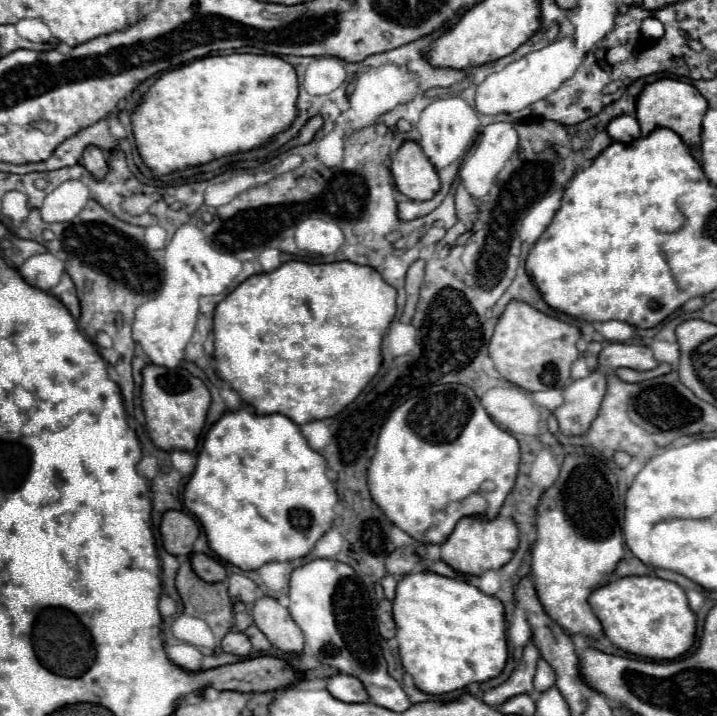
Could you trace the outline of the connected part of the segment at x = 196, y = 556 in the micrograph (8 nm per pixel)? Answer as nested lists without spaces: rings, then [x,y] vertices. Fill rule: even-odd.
[[[193,553],[191,555],[191,567],[197,573],[197,577],[207,581],[207,583],[225,581],[225,577],[227,577],[225,565],[219,559],[213,559],[205,553]]]

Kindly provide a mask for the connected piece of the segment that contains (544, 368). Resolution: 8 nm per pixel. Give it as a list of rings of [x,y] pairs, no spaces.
[[[509,301],[495,325],[489,343],[489,357],[493,359],[495,369],[503,379],[525,391],[565,387],[569,383],[571,365],[579,357],[579,339],[581,331],[575,325],[551,317],[543,311],[537,311],[529,303]]]

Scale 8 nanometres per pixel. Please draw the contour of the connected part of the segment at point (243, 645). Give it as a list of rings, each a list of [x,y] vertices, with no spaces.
[[[229,631],[223,637],[221,647],[223,647],[225,653],[233,653],[233,655],[239,655],[239,657],[247,657],[251,653],[249,639],[243,633],[239,633],[239,631]]]

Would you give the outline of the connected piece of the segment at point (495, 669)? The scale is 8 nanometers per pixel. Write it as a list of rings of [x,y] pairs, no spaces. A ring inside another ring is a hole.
[[[431,571],[403,575],[397,583],[393,599],[393,617],[397,623],[397,641],[402,666],[413,677],[415,685],[425,693],[443,695],[455,689],[463,689],[469,683],[483,683],[491,677],[497,677],[505,667],[507,637],[503,603],[497,597],[485,595],[475,585],[463,579],[451,579]]]

